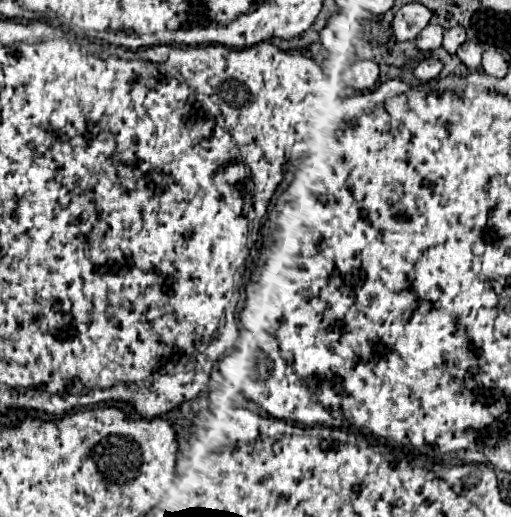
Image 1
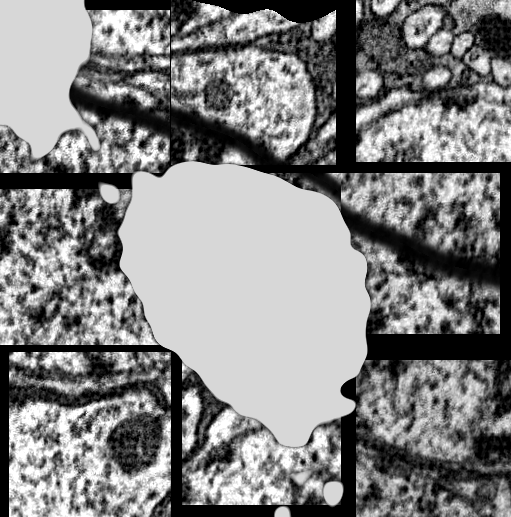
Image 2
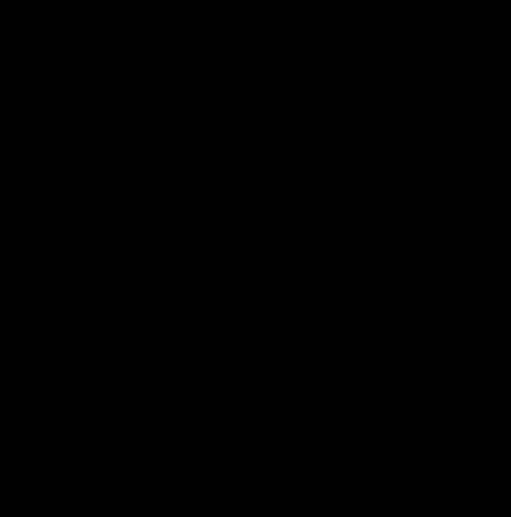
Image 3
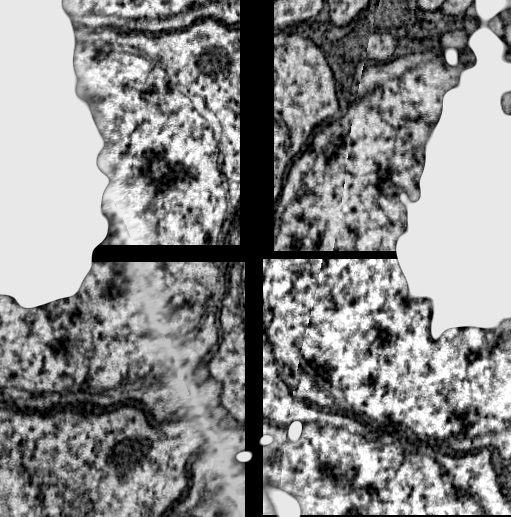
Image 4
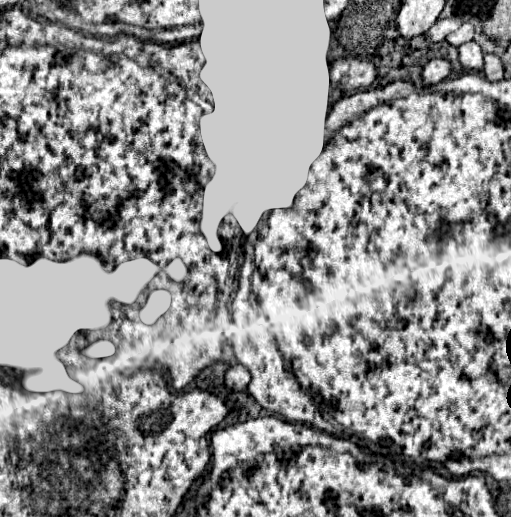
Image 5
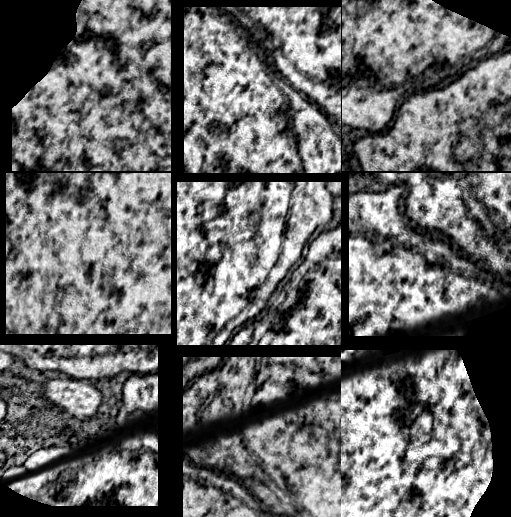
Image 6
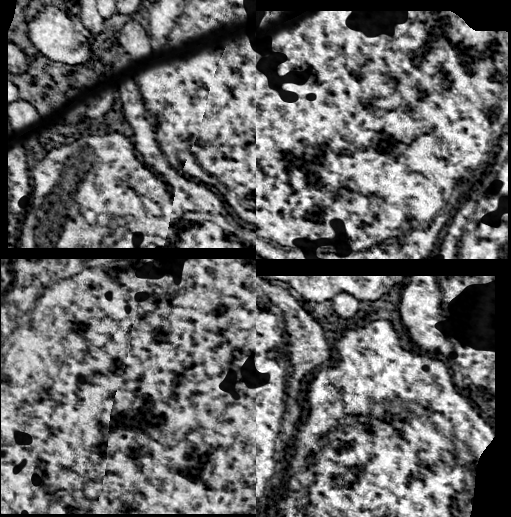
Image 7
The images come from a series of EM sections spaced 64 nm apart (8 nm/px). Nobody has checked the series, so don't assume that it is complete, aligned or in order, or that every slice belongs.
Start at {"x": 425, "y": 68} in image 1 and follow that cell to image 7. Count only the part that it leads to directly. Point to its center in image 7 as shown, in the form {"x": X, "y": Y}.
{"x": 136, "y": 41}

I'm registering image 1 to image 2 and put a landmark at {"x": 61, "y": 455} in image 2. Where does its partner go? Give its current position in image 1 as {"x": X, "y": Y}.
{"x": 46, "y": 463}

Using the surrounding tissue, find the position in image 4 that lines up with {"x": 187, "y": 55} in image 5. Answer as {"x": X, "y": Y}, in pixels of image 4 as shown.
{"x": 173, "y": 45}

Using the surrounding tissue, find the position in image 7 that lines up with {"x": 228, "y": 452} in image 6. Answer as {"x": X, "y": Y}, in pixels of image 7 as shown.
{"x": 36, "y": 265}

